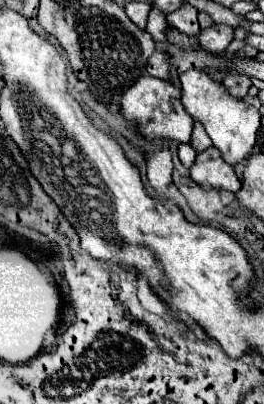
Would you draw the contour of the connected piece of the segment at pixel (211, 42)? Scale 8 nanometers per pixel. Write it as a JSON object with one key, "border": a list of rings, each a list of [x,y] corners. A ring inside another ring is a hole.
{"border":[[[214,23],[212,27],[202,29],[198,39],[200,39],[200,45],[204,51],[222,53],[230,45],[230,41],[234,39],[234,29],[224,23]]]}

